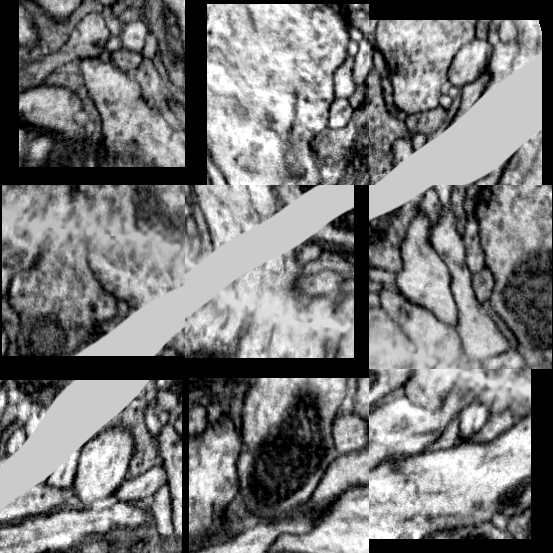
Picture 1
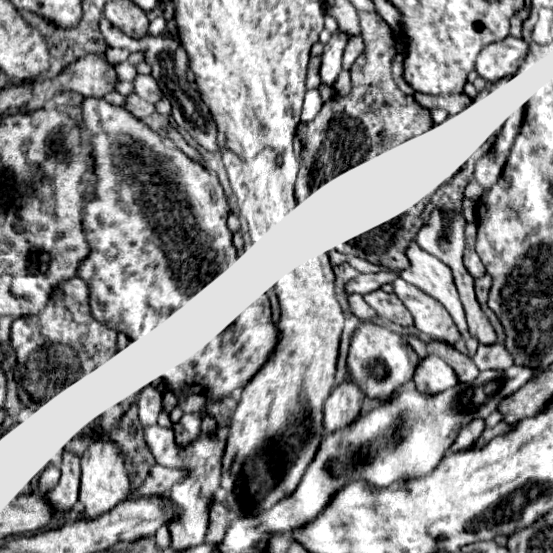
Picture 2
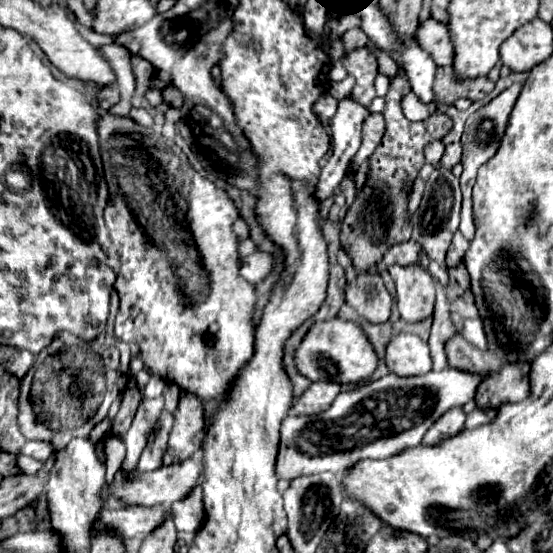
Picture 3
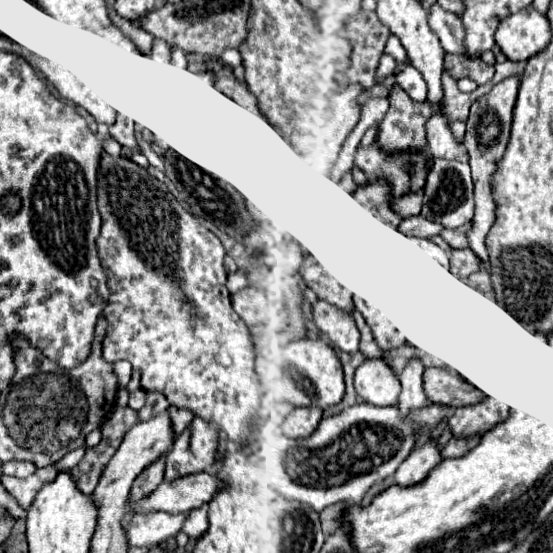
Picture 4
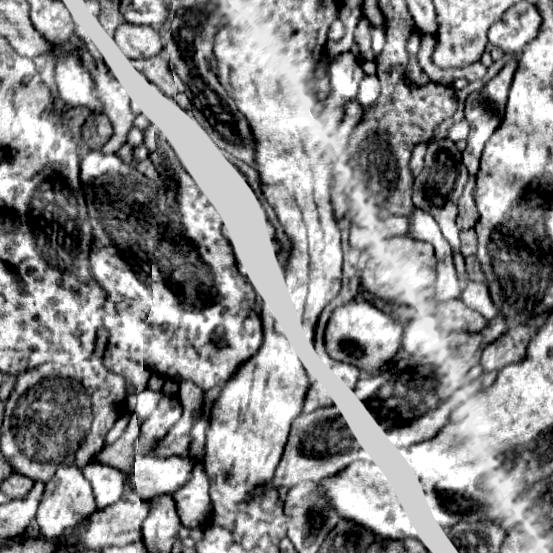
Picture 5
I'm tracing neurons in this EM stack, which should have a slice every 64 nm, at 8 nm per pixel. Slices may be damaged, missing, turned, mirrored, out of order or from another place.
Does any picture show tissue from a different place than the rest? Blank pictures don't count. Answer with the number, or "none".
none

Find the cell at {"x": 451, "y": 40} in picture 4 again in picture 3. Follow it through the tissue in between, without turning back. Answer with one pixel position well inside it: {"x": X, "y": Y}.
{"x": 435, "y": 36}

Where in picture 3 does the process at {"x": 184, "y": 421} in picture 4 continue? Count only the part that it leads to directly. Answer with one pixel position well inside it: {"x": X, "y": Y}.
{"x": 171, "y": 393}

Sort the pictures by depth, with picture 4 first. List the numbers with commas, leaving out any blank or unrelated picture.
4, 3, 5, 2, 1

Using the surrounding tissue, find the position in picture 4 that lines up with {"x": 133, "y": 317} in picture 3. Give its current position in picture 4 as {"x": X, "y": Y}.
{"x": 122, "y": 345}

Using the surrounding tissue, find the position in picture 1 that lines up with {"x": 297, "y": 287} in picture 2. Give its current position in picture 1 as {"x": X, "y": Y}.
{"x": 261, "y": 280}

